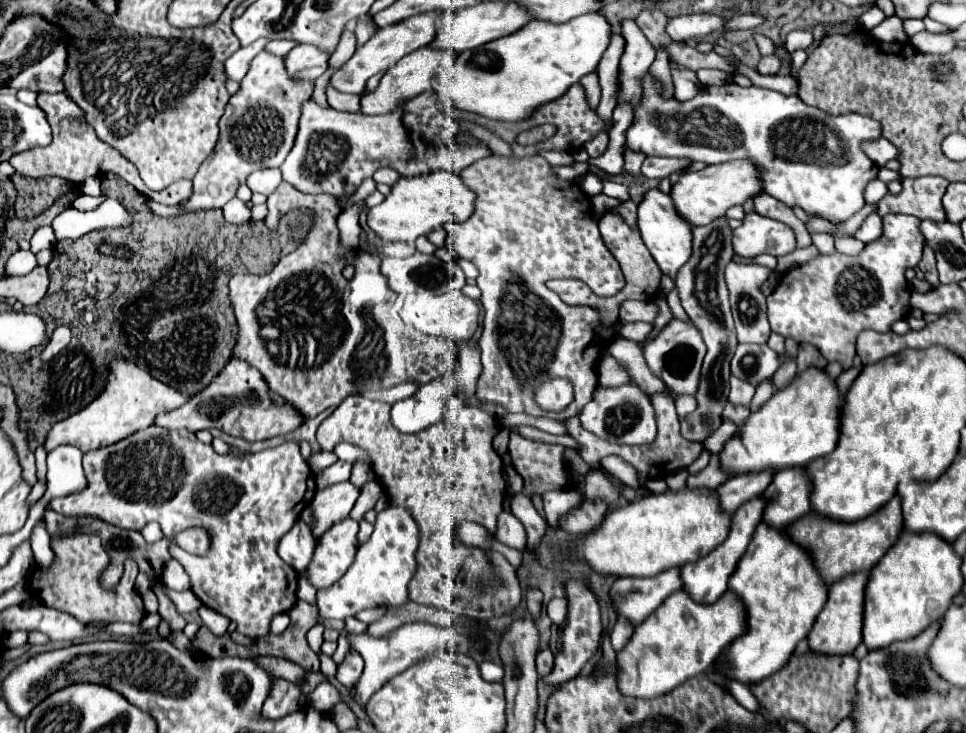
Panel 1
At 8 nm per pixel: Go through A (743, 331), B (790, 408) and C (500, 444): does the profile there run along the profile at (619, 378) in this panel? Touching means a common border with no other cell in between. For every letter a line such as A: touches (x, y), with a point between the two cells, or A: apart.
A: apart
B: apart
C: apart

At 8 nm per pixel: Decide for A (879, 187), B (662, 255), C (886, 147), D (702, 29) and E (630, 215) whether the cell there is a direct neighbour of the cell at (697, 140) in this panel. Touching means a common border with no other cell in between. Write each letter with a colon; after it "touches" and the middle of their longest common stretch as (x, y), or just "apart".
A: touches (866, 187)
B: apart
C: touches (866, 152)
D: apart
E: apart

